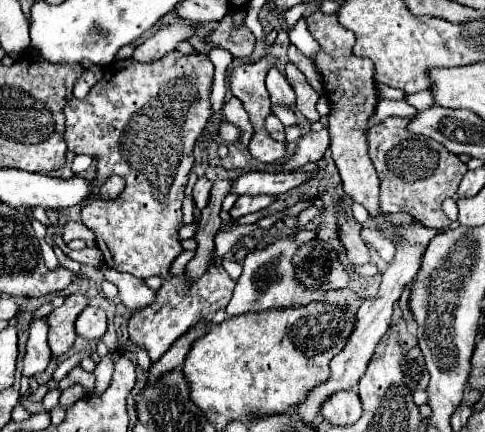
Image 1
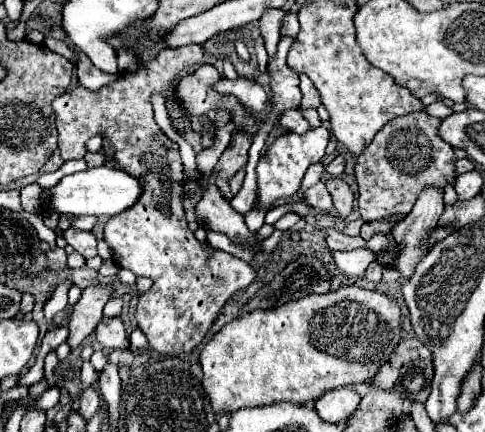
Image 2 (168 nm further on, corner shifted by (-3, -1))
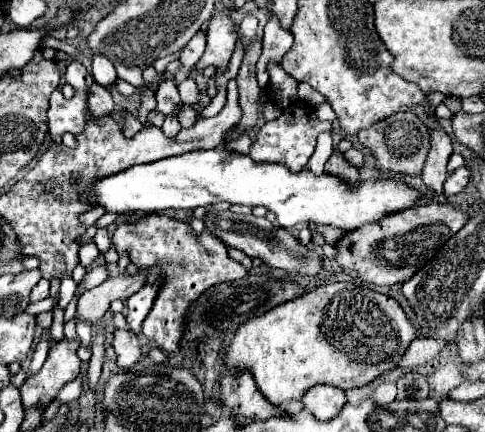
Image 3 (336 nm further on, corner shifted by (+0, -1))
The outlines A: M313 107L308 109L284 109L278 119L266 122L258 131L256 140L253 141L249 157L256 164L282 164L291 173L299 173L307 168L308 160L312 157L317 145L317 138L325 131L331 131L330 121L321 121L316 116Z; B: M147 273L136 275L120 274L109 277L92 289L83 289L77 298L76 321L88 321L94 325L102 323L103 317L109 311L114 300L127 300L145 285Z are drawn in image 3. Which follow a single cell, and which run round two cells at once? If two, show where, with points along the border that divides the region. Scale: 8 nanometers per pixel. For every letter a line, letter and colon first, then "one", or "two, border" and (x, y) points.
A: one
B: one

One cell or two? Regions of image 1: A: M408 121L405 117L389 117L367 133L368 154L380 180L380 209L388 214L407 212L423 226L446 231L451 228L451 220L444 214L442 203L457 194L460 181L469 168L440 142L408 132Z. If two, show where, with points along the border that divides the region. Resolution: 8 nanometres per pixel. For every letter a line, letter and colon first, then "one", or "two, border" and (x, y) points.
A: one

